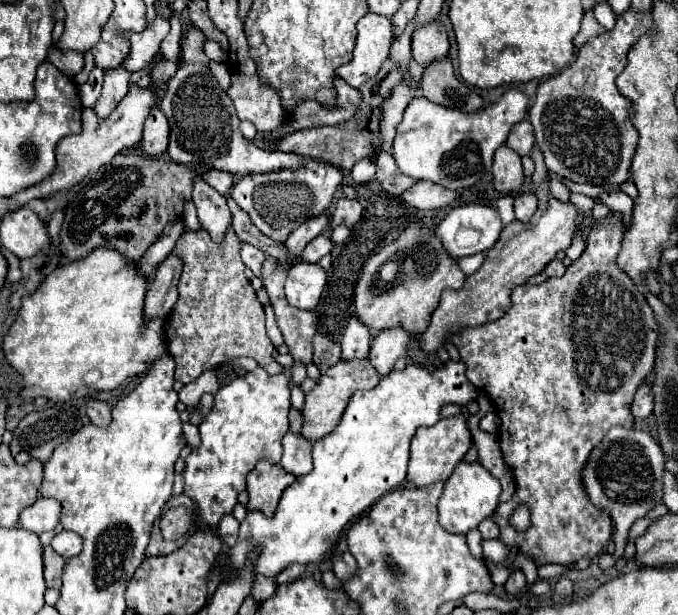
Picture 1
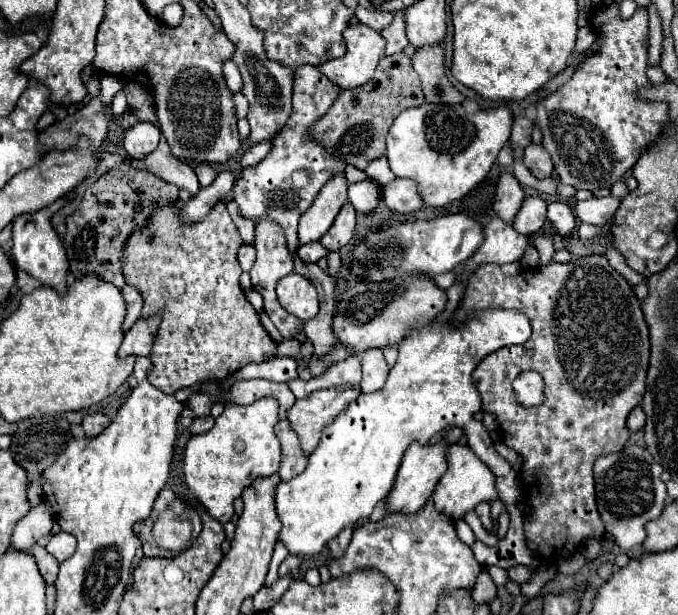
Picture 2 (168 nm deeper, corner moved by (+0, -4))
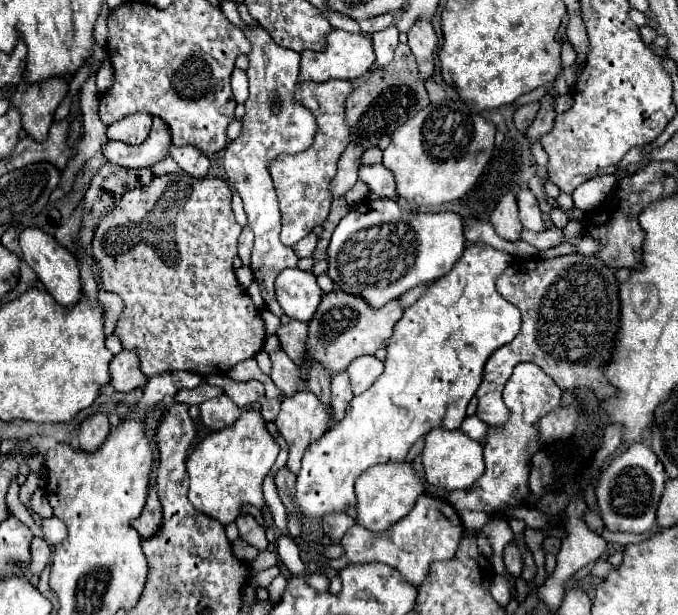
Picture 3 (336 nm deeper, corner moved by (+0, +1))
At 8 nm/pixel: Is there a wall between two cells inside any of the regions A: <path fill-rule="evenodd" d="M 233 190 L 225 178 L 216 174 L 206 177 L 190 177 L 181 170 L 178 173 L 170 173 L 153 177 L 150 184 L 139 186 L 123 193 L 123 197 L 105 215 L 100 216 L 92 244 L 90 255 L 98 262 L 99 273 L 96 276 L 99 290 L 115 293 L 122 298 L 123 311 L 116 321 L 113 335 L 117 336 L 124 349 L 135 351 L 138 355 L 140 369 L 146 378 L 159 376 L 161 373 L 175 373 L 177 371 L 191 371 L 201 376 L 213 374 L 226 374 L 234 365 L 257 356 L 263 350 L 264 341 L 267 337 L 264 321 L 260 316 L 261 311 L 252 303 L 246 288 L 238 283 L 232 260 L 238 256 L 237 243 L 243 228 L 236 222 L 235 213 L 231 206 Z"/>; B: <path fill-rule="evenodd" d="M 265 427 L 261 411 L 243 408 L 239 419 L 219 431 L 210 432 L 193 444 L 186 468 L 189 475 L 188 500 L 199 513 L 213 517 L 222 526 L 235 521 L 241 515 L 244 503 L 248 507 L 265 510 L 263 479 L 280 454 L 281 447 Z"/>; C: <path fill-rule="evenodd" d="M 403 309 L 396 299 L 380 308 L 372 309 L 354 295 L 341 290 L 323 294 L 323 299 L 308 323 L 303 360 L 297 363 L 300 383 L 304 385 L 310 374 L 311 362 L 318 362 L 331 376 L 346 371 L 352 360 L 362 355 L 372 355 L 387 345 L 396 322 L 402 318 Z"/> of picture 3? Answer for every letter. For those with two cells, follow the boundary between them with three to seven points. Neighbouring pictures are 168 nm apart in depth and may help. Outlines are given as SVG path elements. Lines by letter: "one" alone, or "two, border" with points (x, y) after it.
A: one
B: one
C: one

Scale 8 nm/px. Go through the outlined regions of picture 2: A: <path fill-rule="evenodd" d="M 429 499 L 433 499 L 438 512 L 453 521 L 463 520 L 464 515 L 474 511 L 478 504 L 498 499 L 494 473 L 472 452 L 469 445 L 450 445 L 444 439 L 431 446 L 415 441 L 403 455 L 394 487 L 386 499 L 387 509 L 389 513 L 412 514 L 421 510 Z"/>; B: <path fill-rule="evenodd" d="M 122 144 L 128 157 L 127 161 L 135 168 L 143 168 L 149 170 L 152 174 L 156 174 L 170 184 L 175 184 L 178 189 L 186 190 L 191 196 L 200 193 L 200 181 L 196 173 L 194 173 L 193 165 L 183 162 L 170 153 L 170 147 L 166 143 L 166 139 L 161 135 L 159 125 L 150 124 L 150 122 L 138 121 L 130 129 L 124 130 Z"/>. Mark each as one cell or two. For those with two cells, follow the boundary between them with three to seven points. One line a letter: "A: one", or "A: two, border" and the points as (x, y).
A: two, border (450, 445), (446, 451), (447, 468), (436, 482), (437, 484), (432, 490), (432, 498)
B: two, border (162, 136), (157, 146), (145, 157), (137, 159), (128, 158)

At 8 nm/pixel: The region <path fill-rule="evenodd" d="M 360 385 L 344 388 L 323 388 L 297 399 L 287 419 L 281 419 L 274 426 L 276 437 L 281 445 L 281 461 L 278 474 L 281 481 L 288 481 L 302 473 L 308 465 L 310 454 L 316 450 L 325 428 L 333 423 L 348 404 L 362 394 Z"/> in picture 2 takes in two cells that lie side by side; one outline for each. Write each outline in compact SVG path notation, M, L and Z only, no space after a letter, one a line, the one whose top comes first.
M360 385L328 387L296 400L287 420L295 435L298 435L305 456L310 456L316 450L325 428L362 393Z
M287 419L277 422L274 431L281 445L278 474L280 474L281 481L288 481L304 471L308 465L309 456L304 455L300 439L298 435L295 435Z

